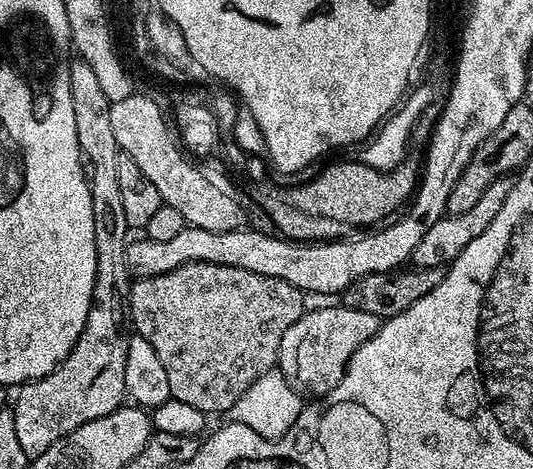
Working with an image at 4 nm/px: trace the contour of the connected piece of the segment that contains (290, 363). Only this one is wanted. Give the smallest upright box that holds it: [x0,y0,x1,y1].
[277,303,381,399]

